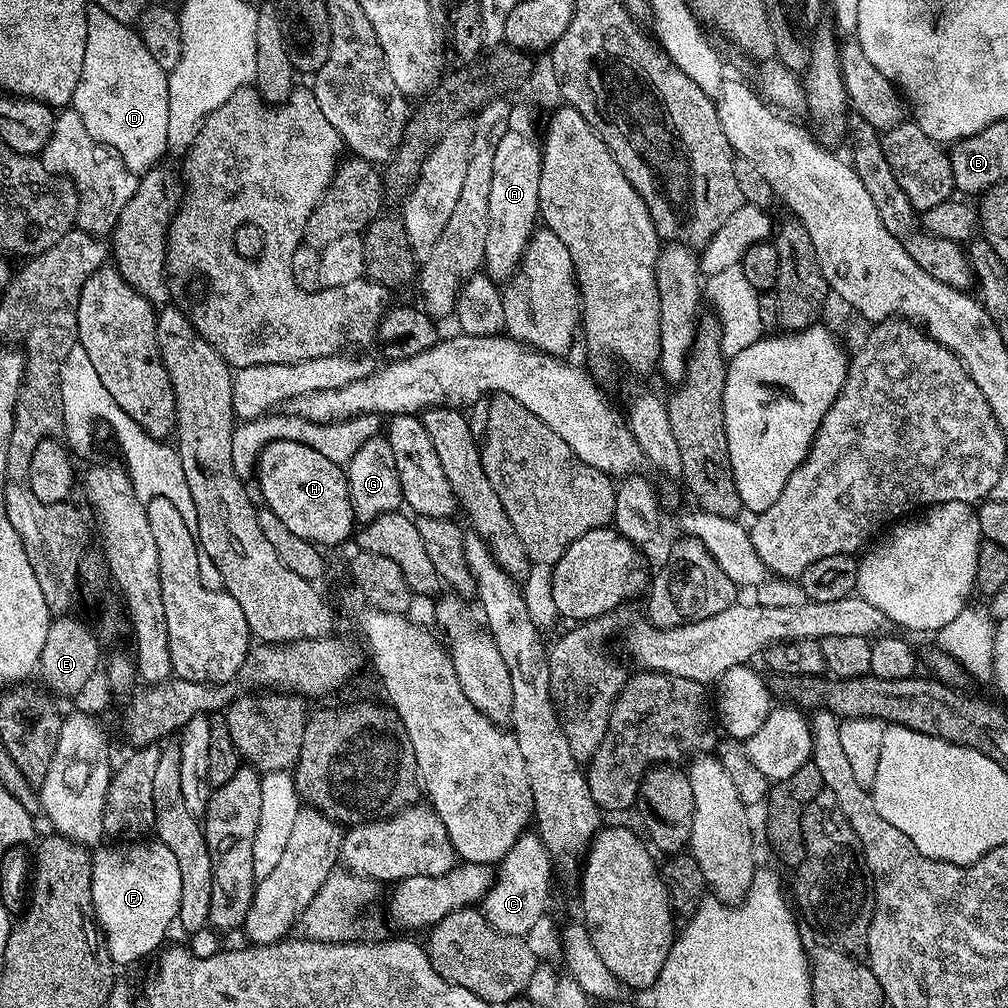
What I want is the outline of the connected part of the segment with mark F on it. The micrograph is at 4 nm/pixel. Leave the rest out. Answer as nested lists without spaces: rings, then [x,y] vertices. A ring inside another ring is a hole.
[[[148,838],[143,842],[108,842],[92,852],[92,901],[96,911],[96,923],[100,926],[108,956],[113,964],[132,964],[152,951],[155,953],[165,943],[163,940],[168,927],[177,923],[181,885],[178,861],[174,859],[170,846],[158,839]]]

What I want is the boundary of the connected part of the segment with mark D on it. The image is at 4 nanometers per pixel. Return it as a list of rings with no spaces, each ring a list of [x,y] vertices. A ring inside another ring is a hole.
[[[89,3],[88,13],[86,14],[86,58],[82,58],[82,78],[72,95],[71,107],[80,115],[82,122],[86,125],[86,130],[90,130],[92,137],[99,144],[110,146],[115,152],[119,153],[122,162],[126,162],[128,169],[134,173],[143,174],[148,172],[165,159],[167,150],[167,82],[168,73],[165,72],[162,66],[158,66],[158,62],[154,62],[150,50],[146,50],[146,46],[142,42],[139,31],[131,24],[118,22],[118,18],[106,14],[106,10],[102,10],[96,3]]]

